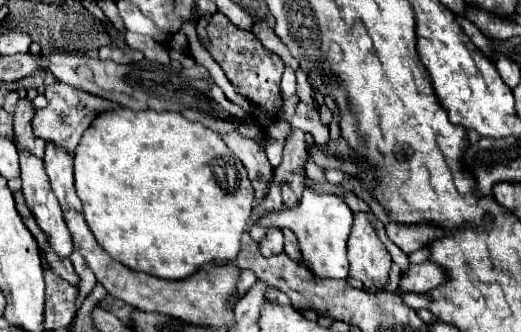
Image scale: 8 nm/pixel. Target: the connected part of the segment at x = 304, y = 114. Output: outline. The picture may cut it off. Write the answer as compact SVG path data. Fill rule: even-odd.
M298 103L290 125L308 131L314 139L318 139L318 143L326 143L326 139L328 139L328 125L326 123L322 125L318 109L314 109L306 103Z

